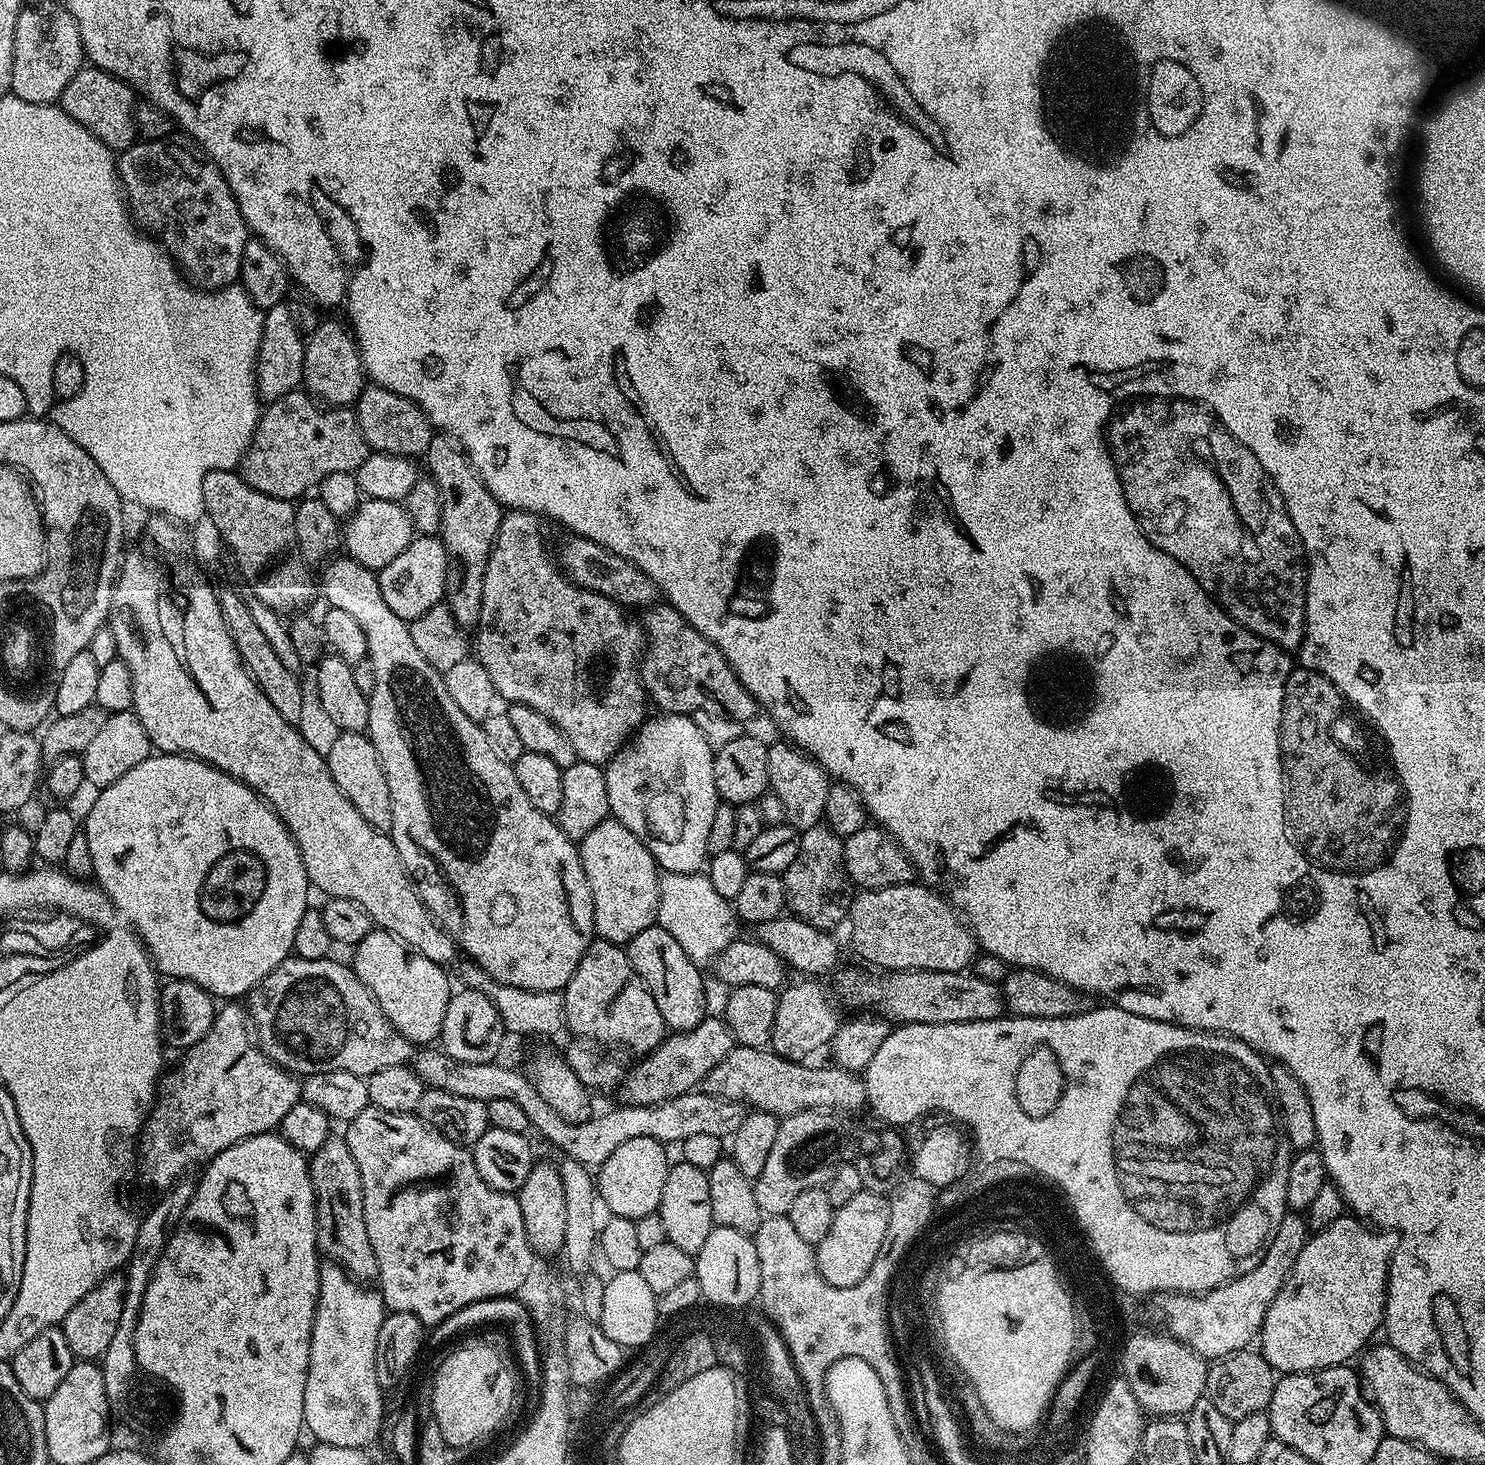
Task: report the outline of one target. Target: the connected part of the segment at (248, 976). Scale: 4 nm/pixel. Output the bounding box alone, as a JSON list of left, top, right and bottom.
[82,754,310,998]

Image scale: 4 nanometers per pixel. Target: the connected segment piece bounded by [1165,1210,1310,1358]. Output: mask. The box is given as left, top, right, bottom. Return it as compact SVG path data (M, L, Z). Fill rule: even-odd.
M1285 1211L1256 1265L1246 1274L1235 1276L1233 1280L1219 1284L1208 1292L1174 1292L1173 1298L1165 1305L1165 1315L1169 1316L1167 1331L1173 1338L1205 1358L1222 1357L1247 1349L1257 1339L1260 1327L1264 1325L1266 1310L1270 1310L1270 1302L1274 1302L1278 1290L1282 1290L1309 1235L1307 1219L1299 1211Z

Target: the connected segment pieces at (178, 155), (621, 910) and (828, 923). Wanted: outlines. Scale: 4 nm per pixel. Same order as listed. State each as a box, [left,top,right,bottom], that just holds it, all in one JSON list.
[[118,139,250,290],[578,818,661,946],[782,826,854,930]]

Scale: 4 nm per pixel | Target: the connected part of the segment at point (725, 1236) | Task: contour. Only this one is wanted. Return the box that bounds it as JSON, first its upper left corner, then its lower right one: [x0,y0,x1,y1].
[694,1227,760,1309]

